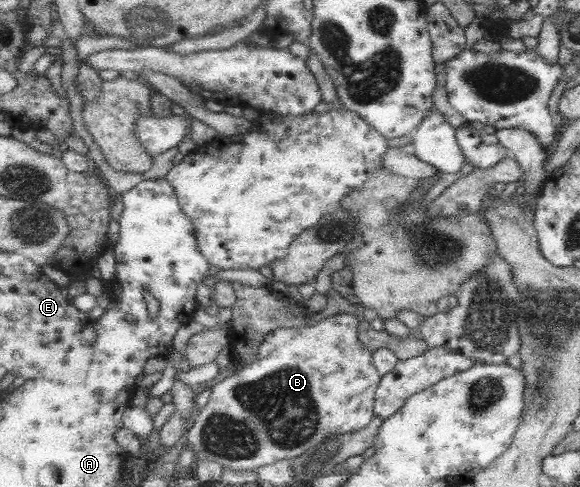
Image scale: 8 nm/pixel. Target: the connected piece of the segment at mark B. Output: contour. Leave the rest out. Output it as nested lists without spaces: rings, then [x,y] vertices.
[[[337,314],[327,318],[321,318],[319,322],[311,326],[275,328],[266,336],[259,357],[254,363],[241,367],[232,376],[225,378],[212,388],[211,396],[207,404],[199,411],[194,421],[194,426],[189,429],[184,438],[184,443],[195,451],[195,461],[216,461],[224,468],[227,467],[235,471],[257,471],[261,467],[273,465],[281,460],[290,460],[294,457],[301,456],[307,450],[319,445],[331,435],[353,433],[354,431],[361,431],[367,428],[376,415],[374,412],[376,407],[376,392],[383,377],[377,370],[372,352],[362,341],[359,341],[357,333],[359,333],[359,317],[352,314]]]

